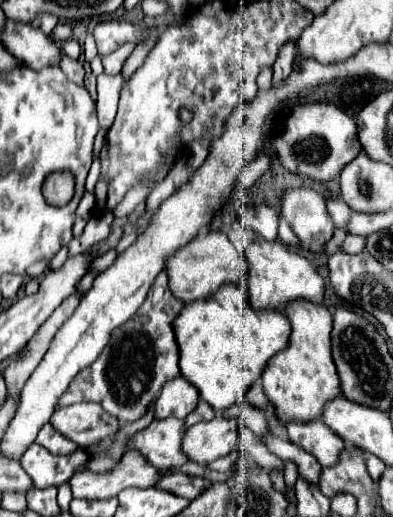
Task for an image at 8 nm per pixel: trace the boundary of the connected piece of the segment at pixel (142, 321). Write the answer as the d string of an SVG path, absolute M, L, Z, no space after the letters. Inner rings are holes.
M163 270L153 290L149 290L149 298L145 300L145 306L137 310L137 314L121 328L113 332L113 338L109 346L99 354L97 362L81 370L77 378L73 378L73 386L65 392L65 398L61 398L59 406L69 406L73 402L97 402L101 404L109 414L113 414L119 422L133 422L141 418L153 398L161 392L163 384L169 378L175 378L179 372L179 348L173 332L173 320L183 310L183 302L175 298L169 290L169 278ZM157 288L163 290L161 298L157 298Z

